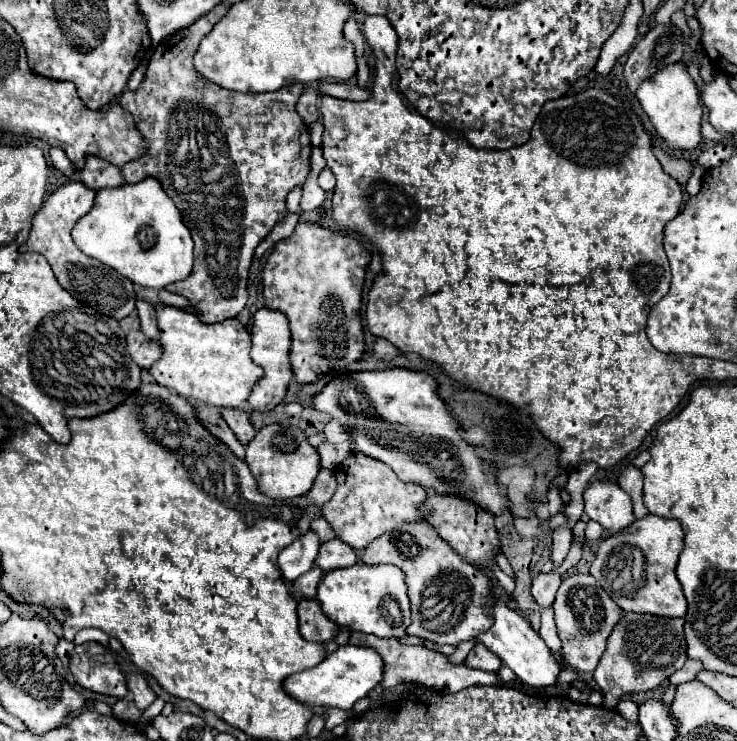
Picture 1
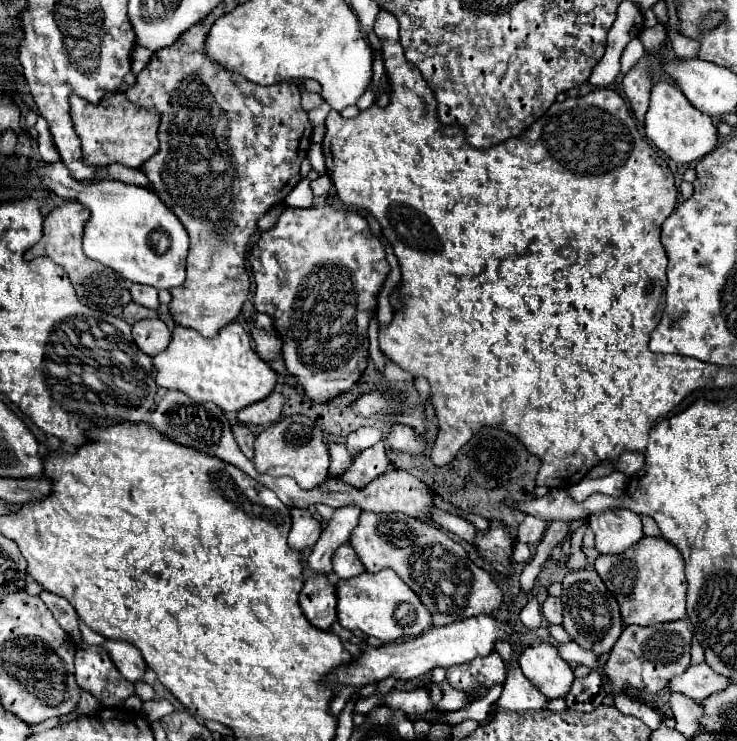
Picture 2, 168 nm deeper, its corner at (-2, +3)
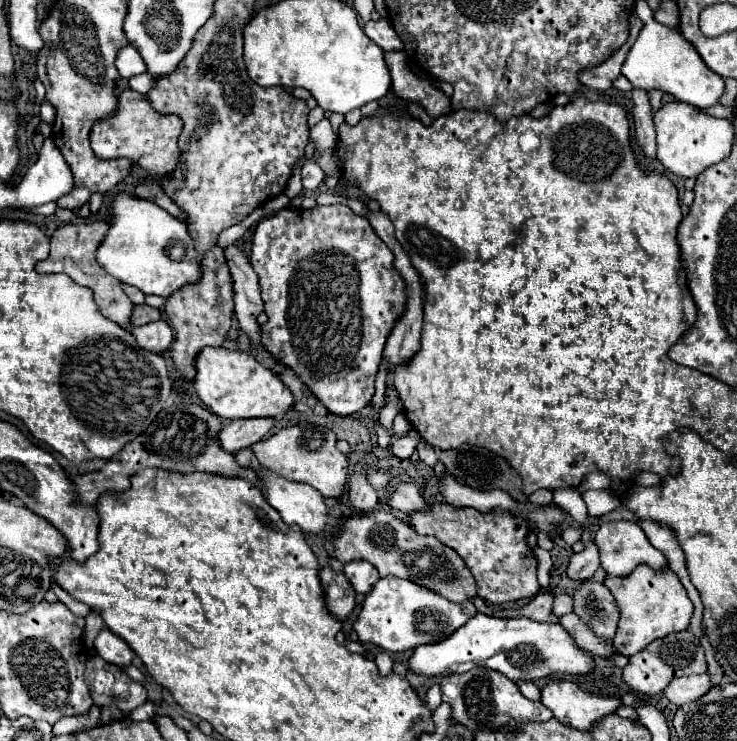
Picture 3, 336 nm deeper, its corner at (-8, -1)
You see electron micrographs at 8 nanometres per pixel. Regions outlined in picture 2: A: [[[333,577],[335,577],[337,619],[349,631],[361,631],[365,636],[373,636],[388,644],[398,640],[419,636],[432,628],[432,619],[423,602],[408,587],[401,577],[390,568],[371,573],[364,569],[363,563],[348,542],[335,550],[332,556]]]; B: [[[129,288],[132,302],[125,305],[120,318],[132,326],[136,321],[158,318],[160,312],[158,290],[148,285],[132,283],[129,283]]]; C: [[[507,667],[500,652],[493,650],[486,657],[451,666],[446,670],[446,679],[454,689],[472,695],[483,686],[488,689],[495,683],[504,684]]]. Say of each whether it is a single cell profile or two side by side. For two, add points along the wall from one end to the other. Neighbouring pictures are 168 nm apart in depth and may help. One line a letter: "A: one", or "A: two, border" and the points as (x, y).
A: two, border (365, 571), (348, 578), (335, 579)
B: two, border (132, 302), (137, 302), (157, 312)
C: one

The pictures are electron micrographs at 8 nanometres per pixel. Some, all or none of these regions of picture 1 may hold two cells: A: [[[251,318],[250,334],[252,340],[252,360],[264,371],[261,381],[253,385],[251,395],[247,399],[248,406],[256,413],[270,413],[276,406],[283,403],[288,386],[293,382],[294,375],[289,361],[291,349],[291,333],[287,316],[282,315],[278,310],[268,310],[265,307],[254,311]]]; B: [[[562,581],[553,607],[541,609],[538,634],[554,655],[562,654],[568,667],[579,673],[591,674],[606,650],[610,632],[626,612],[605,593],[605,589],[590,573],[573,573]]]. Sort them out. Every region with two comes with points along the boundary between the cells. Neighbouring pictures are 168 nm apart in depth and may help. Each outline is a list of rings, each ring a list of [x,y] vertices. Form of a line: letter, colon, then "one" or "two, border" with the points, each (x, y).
A: one
B: two, border (552, 608), (557, 635), (561, 642), (560, 653)

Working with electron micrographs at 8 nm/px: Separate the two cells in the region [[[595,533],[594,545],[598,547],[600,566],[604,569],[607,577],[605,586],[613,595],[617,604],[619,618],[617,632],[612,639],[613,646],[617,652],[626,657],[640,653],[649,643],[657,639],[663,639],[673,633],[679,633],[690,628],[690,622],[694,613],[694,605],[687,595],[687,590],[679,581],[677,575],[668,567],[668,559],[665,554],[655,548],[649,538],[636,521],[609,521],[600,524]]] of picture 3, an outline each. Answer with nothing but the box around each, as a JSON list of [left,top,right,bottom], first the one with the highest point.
[[594,521,668,577],[604,565,694,657]]

